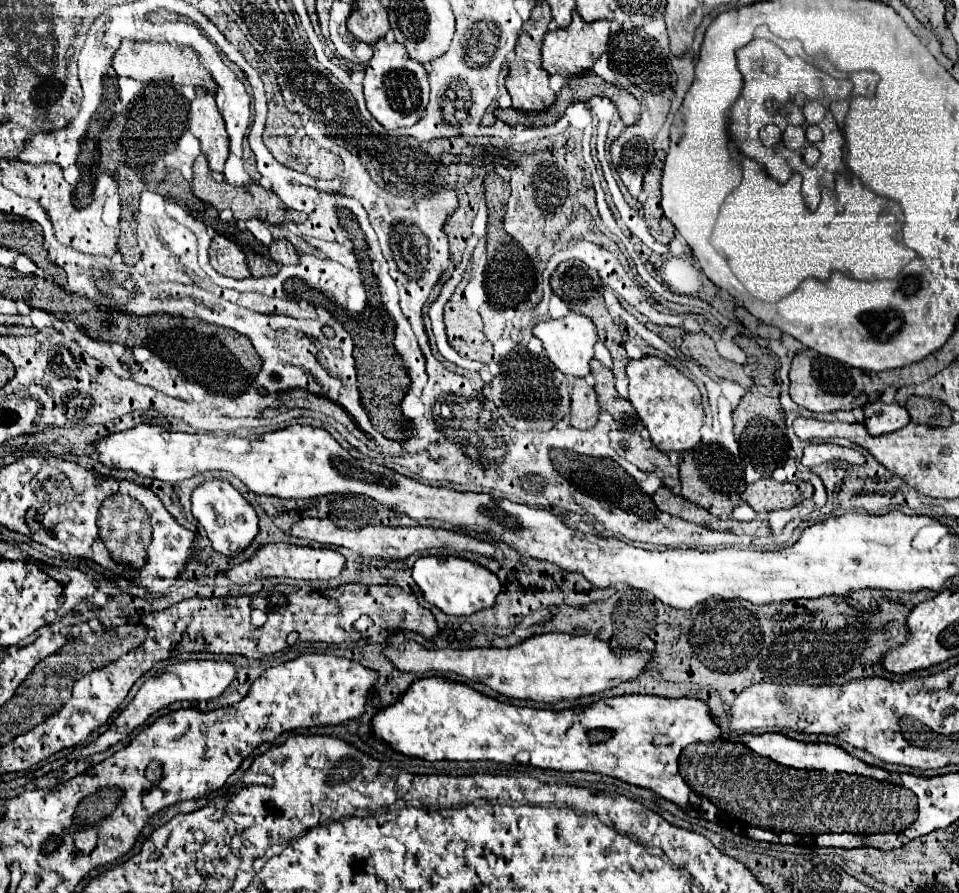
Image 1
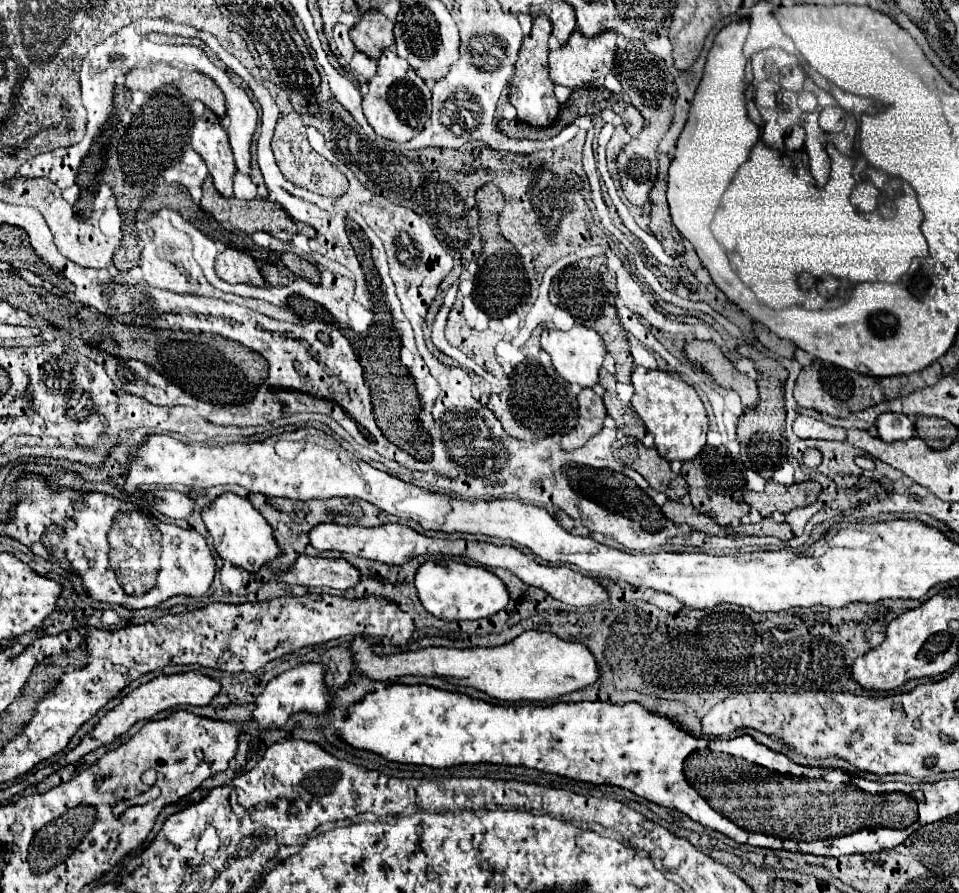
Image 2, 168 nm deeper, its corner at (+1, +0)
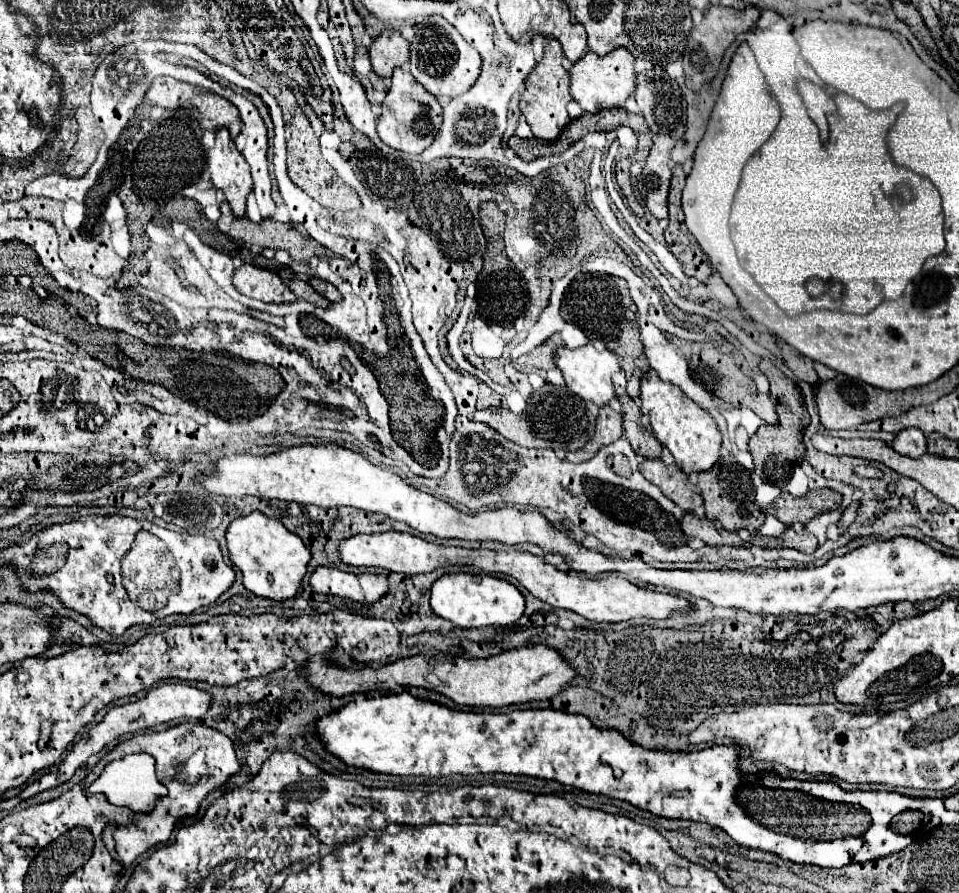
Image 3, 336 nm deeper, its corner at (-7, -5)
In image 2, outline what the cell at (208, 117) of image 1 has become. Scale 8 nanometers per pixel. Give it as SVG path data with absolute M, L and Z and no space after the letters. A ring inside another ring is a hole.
M205 110L203 120L193 126L191 146L207 164L207 170L213 178L215 188L225 198L231 198L233 196L233 176L237 168L235 168L227 132L221 128L219 118L211 110Z

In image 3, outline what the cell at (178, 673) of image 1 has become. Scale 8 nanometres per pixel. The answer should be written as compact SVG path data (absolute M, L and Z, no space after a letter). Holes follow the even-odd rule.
M169 683L169 685L159 685L155 689L151 689L143 699L135 701L135 703L127 703L127 705L119 705L119 707L113 707L105 719L101 723L97 723L95 727L91 727L91 731L87 733L87 737L83 737L79 743L75 743L73 751L65 757L65 761L57 767L57 775L43 775L41 779L37 779L35 783L31 783L25 791L21 791L17 795L19 801L23 799L29 799L45 789L51 789L55 785L61 785L65 781L69 781L75 771L91 757L91 755L97 755L107 743L127 735L127 733L135 733L139 729L147 729L147 727L155 727L155 725L161 725L161 723L169 723L173 719L199 719L203 717L211 707L211 693L207 691L201 691L197 687L191 687L191 685L183 685L183 683Z

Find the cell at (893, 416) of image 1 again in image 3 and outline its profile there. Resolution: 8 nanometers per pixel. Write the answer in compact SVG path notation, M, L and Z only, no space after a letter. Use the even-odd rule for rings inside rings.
M901 429L895 435L891 447L901 455L921 457L927 451L927 441L925 441L925 435L921 429Z

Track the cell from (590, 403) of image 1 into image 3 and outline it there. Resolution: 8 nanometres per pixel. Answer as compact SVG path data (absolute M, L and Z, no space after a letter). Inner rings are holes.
M603 405L603 407L599 407L595 435L587 441L587 445L583 449L569 451L567 461L569 463L583 463L583 461L591 459L603 445L609 445L609 443L617 441L621 435L623 435L621 415L615 409L611 409L609 405Z

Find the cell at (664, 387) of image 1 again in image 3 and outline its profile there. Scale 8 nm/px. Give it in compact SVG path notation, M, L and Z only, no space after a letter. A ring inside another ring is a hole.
M647 371L641 381L641 411L649 415L653 435L659 439L661 445L665 445L671 455L675 457L675 463L681 467L683 473L699 473L707 471L717 459L719 459L719 447L721 447L721 433L717 429L717 423L713 417L701 409L695 401L691 401L677 385L665 383L657 377L655 371Z

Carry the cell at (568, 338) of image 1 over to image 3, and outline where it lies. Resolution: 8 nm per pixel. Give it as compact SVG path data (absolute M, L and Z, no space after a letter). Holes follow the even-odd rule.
M587 343L579 349L559 347L559 357L555 357L555 363L563 373L567 387L575 395L579 395L581 399L589 399L599 407L599 405L607 403L609 399L615 397L611 377L613 377L615 371L619 371L619 361L617 361L615 353L611 353L609 349L597 349L593 343Z

